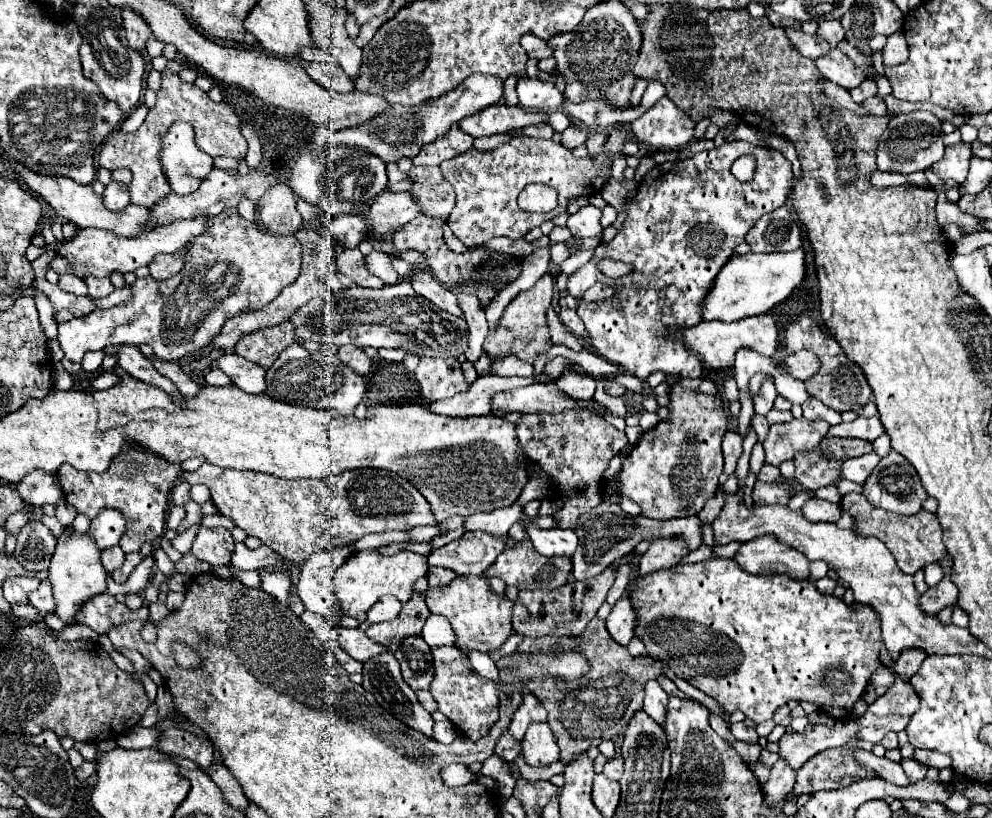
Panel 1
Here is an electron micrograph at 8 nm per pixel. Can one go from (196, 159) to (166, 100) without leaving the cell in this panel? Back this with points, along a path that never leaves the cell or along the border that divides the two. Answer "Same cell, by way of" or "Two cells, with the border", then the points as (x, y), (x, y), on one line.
Two cells, with the border (160, 149), (162, 136), (168, 131), (168, 128), (174, 122), (186, 121), (194, 127), (194, 140), (197, 147), (213, 158)

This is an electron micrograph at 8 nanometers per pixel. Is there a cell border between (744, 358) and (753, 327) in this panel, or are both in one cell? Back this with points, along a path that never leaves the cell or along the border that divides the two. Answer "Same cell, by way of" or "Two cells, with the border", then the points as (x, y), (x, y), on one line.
Two cells, with the border (732, 376), (735, 353), (737, 353), (738, 348), (749, 348), (753, 351), (756, 351), (758, 354), (767, 357), (777, 357)

